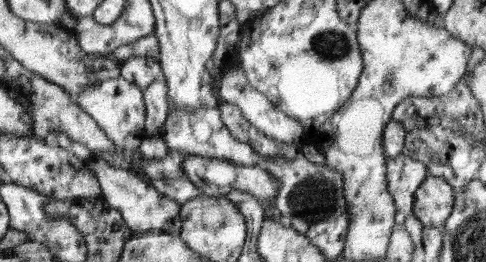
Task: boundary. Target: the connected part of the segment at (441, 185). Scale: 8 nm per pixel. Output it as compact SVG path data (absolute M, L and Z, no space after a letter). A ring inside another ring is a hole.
M431 175L416 192L414 214L427 228L442 229L453 212L454 188L445 178Z

